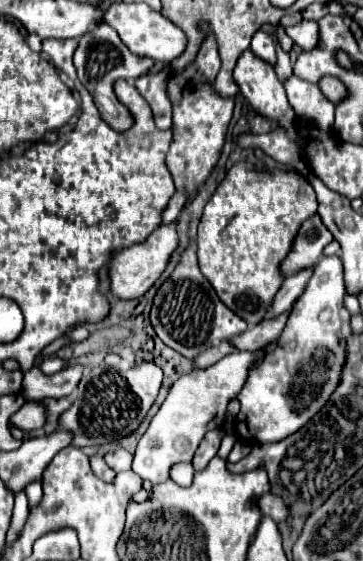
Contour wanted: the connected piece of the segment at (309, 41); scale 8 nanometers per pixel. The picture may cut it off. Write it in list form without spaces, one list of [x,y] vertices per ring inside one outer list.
[[[301,21],[293,27],[287,27],[285,33],[293,39],[293,43],[297,43],[303,51],[309,51],[317,45],[317,23],[315,21]]]

